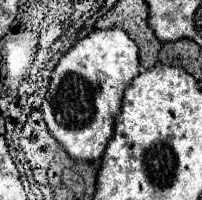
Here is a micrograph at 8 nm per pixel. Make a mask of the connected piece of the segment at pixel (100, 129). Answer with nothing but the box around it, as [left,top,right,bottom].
[42,29,138,163]

